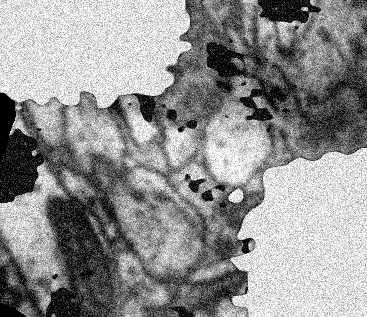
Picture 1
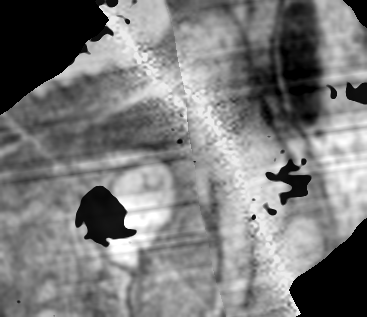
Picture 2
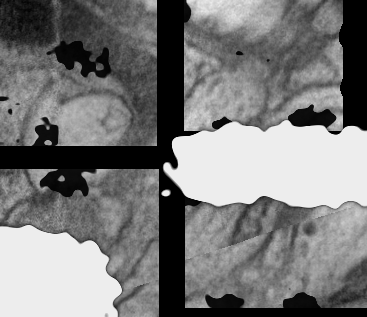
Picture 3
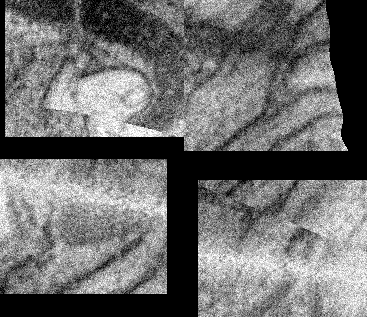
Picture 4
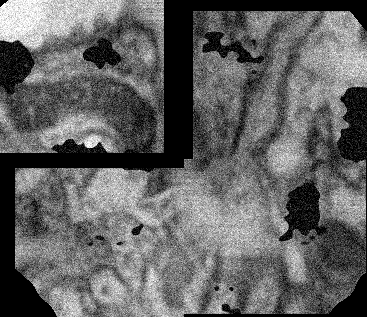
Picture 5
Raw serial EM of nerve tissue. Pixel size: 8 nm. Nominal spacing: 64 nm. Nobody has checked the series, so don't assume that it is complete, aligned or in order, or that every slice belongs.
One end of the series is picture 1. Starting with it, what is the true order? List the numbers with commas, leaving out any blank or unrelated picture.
1, 2, 3, 4, 5

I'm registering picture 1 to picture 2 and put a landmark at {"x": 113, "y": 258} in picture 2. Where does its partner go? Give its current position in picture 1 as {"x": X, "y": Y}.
{"x": 255, "y": 79}

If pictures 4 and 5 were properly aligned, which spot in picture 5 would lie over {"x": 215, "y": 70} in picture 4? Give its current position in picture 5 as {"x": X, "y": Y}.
{"x": 157, "y": 58}

